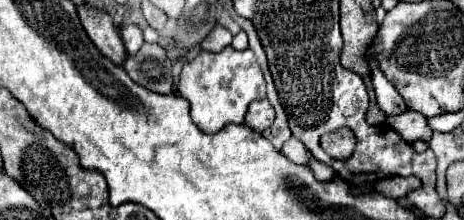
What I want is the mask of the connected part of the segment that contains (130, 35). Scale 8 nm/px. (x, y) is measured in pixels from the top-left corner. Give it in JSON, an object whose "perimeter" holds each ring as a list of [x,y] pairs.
{"perimeter":[[[127,25],[119,29],[121,39],[125,43],[125,49],[129,55],[135,55],[135,51],[139,51],[139,47],[143,45],[143,31],[137,25]]]}

